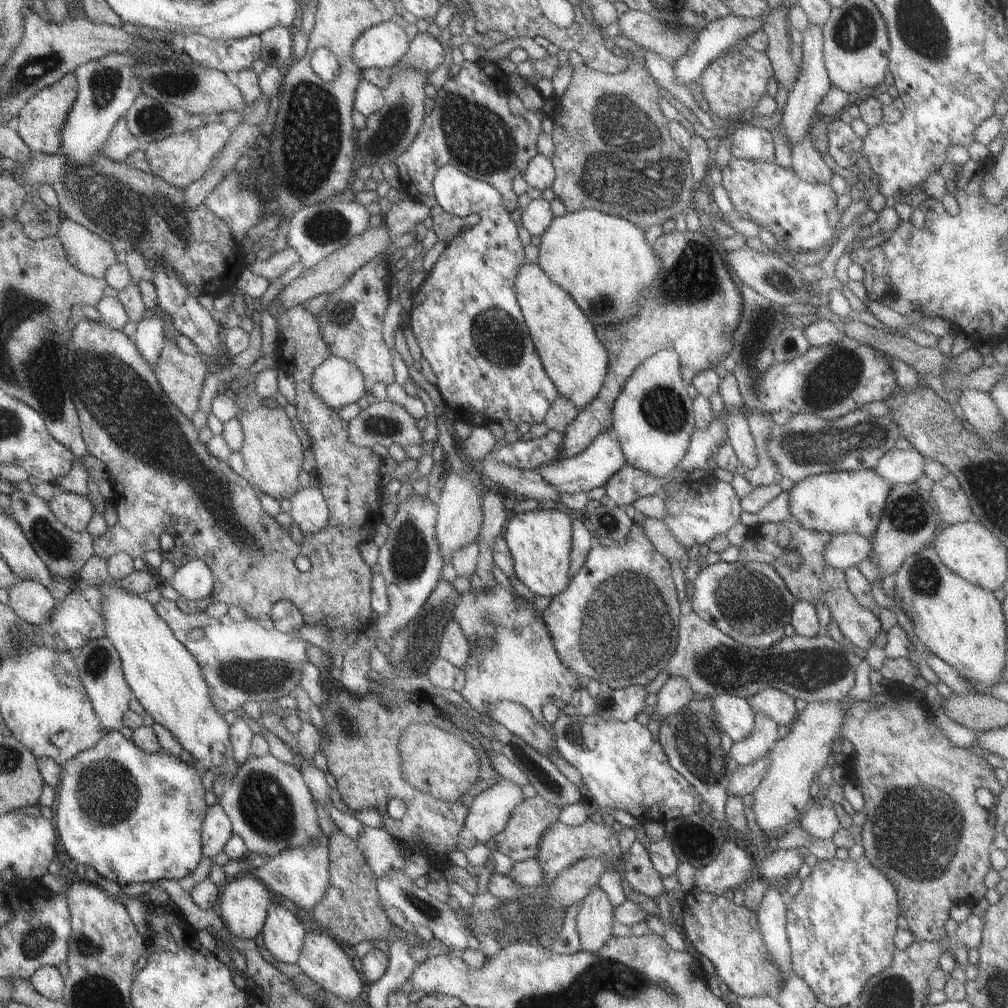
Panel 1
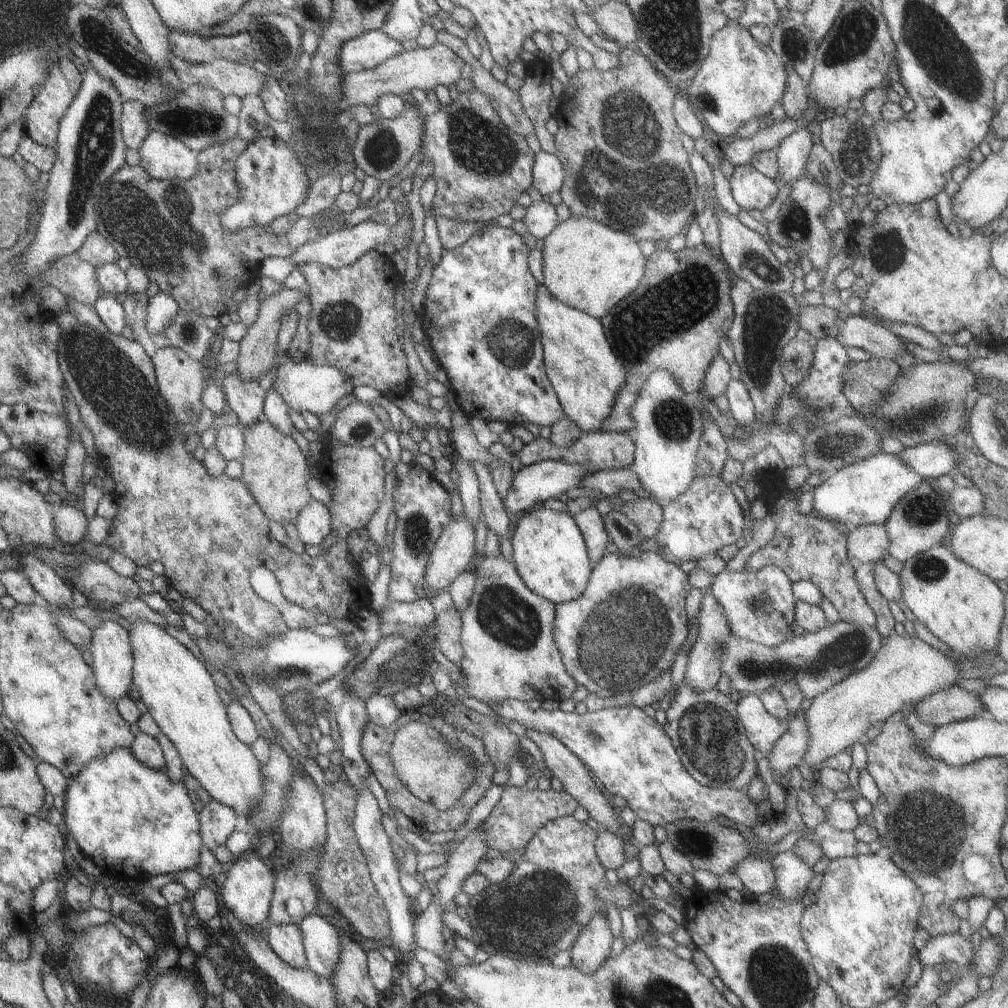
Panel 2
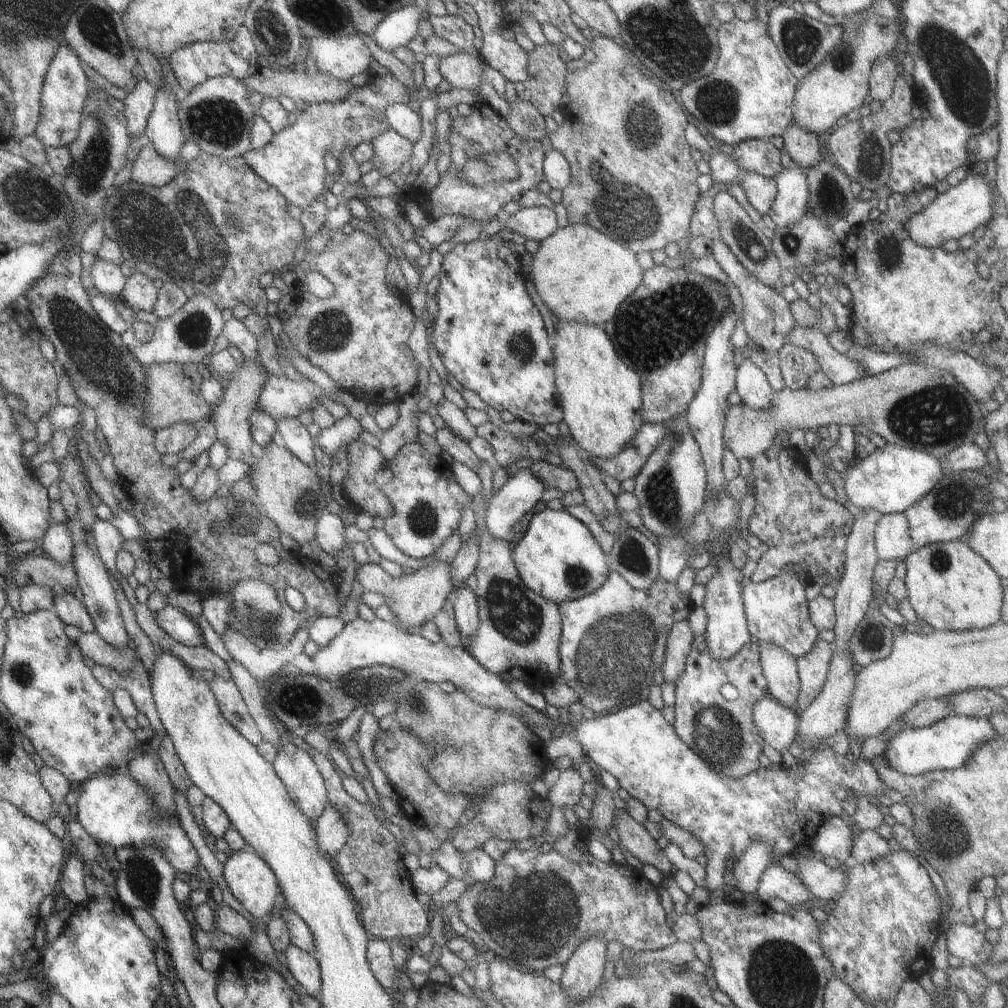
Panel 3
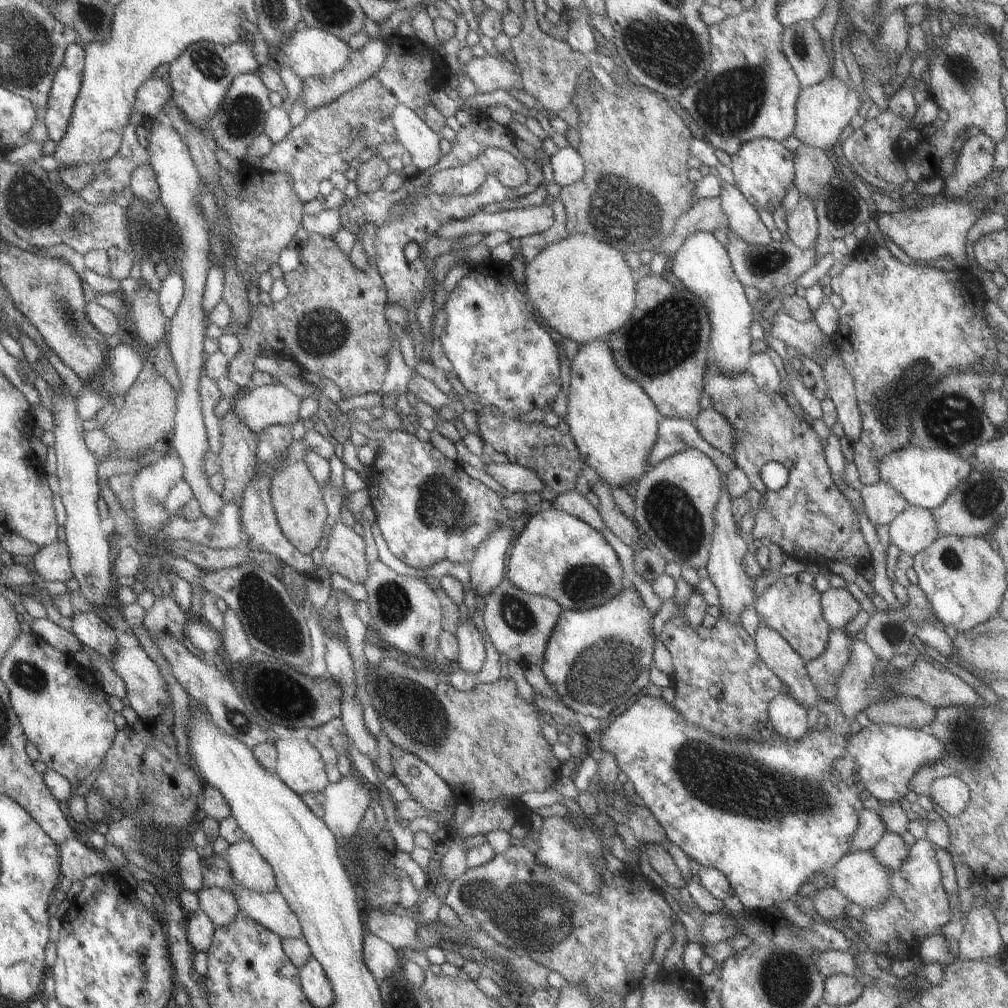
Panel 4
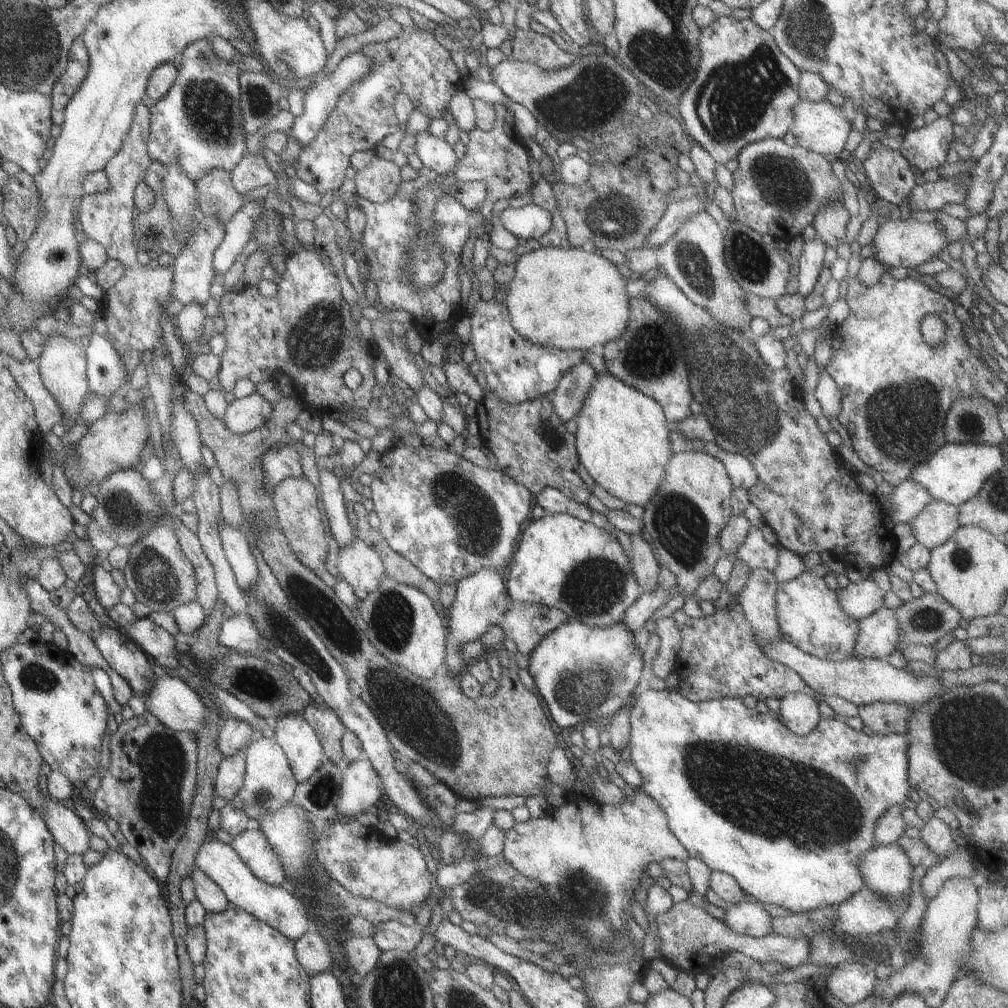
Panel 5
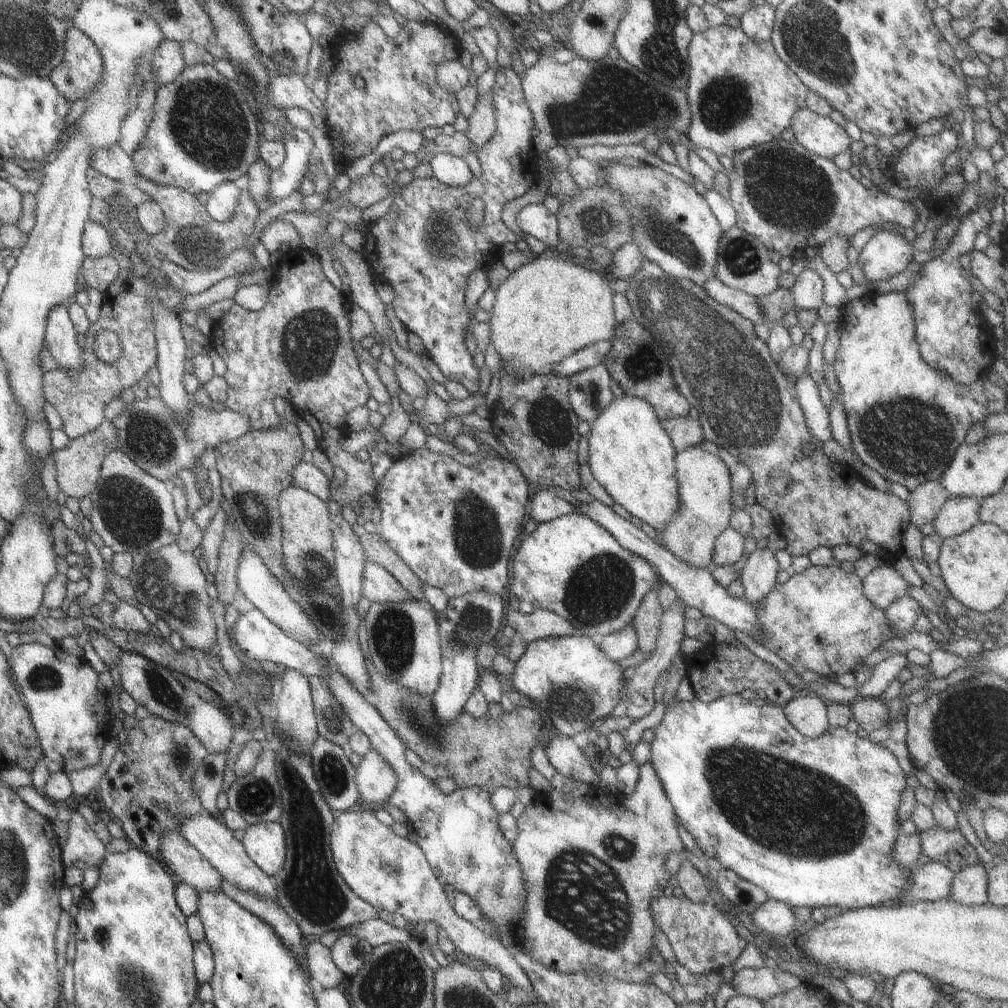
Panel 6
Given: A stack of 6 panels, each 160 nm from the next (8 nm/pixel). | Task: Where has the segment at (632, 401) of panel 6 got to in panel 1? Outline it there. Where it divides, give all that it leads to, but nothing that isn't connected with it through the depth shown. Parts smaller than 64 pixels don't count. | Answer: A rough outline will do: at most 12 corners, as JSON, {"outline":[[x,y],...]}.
{"outline":[[523,263],[514,295],[543,370],[581,410],[608,352],[571,297]]}

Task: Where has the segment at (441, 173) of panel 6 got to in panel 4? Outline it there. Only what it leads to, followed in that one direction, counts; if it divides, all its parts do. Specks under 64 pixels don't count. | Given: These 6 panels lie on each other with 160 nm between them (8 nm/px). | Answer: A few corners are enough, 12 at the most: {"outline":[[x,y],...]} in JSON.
{"outline":[[413,109],[389,114],[396,141],[421,172],[441,158],[440,138]]}

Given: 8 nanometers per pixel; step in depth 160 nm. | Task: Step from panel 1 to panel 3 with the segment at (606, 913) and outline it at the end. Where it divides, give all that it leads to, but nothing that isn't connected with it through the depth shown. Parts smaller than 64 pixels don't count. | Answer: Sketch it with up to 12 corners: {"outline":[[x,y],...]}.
{"outline":[[587,936],[563,967],[559,984],[583,1000],[599,984],[607,940]]}

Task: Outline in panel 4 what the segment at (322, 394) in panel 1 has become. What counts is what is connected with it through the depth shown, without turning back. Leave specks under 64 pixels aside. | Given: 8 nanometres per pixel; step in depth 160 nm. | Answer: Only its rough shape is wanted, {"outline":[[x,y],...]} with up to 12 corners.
{"outline":[[281,384],[250,386],[233,405],[254,434],[295,423],[300,398]]}

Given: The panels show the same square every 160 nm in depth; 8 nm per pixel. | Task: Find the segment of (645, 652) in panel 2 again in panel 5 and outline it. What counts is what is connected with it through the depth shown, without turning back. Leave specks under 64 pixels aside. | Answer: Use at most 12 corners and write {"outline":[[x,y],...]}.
{"outline":[[569,619],[526,672],[563,733],[623,708],[633,634]]}

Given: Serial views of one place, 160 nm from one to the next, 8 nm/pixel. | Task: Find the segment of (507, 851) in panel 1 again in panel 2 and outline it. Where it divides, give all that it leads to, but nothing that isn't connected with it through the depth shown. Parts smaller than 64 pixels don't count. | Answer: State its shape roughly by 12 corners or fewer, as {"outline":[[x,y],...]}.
{"outline":[[506,787],[480,824],[505,854],[545,823],[571,815],[564,790]]}

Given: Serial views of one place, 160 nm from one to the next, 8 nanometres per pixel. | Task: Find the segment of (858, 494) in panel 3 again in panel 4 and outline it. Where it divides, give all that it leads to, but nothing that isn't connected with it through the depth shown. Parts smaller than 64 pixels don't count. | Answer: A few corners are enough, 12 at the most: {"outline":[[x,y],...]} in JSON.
{"outline":[[897,448],[877,458],[878,482],[928,510],[969,472],[943,448]]}

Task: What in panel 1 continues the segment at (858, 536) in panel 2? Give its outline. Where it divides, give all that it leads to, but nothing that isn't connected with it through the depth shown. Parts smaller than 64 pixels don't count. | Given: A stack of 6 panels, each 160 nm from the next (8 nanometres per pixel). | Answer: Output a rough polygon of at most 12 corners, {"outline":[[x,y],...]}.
{"outline":[[831,536],[821,552],[844,571],[871,557],[867,537]]}

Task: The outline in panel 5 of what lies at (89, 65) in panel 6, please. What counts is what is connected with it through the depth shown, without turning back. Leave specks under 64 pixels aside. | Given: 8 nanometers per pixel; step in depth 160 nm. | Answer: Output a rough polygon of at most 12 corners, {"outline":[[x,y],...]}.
{"outline":[[80,36],[69,46],[65,69],[49,94],[52,124],[87,76]]}

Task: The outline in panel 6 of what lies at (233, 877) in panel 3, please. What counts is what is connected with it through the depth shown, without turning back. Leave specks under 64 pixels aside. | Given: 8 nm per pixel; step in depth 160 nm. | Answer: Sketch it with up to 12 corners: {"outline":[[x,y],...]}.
{"outline":[[278,821],[248,825],[239,844],[273,876],[283,865],[285,832]]}

